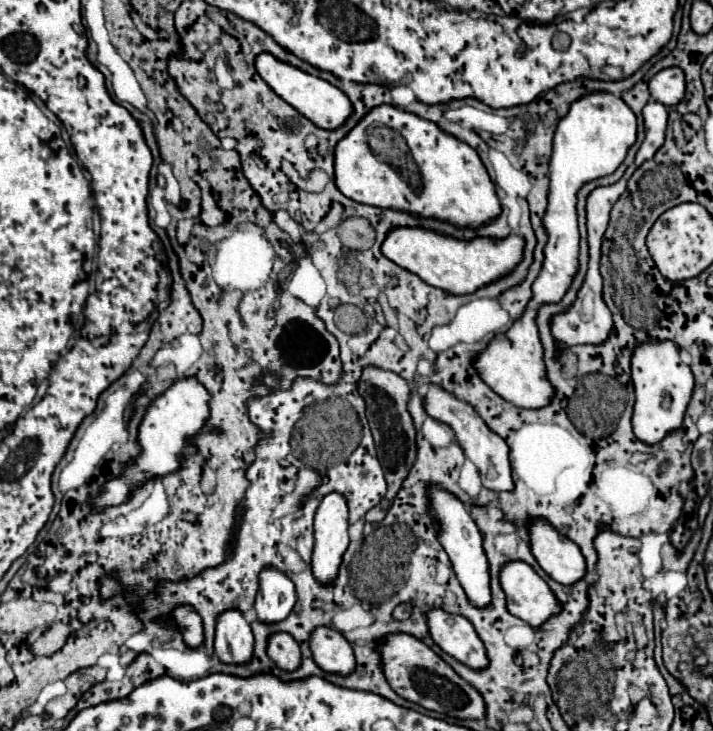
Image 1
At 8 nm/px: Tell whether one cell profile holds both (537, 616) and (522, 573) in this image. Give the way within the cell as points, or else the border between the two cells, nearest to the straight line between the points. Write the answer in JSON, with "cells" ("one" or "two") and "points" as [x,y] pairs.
{"cells":"one","points":[[530,595]]}

